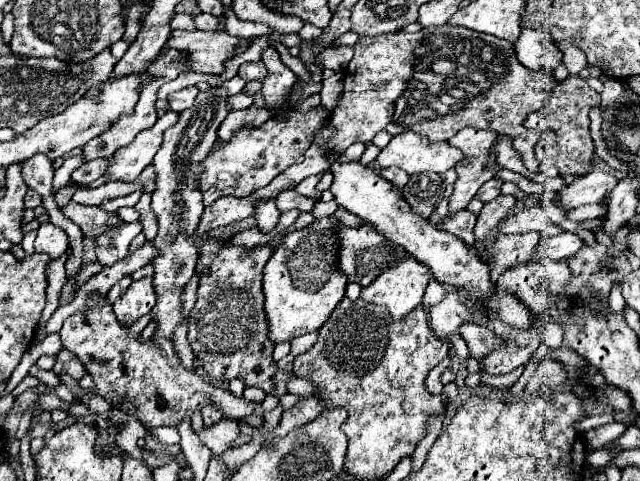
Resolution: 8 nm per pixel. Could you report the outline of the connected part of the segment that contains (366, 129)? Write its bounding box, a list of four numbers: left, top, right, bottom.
[329,27,559,175]

